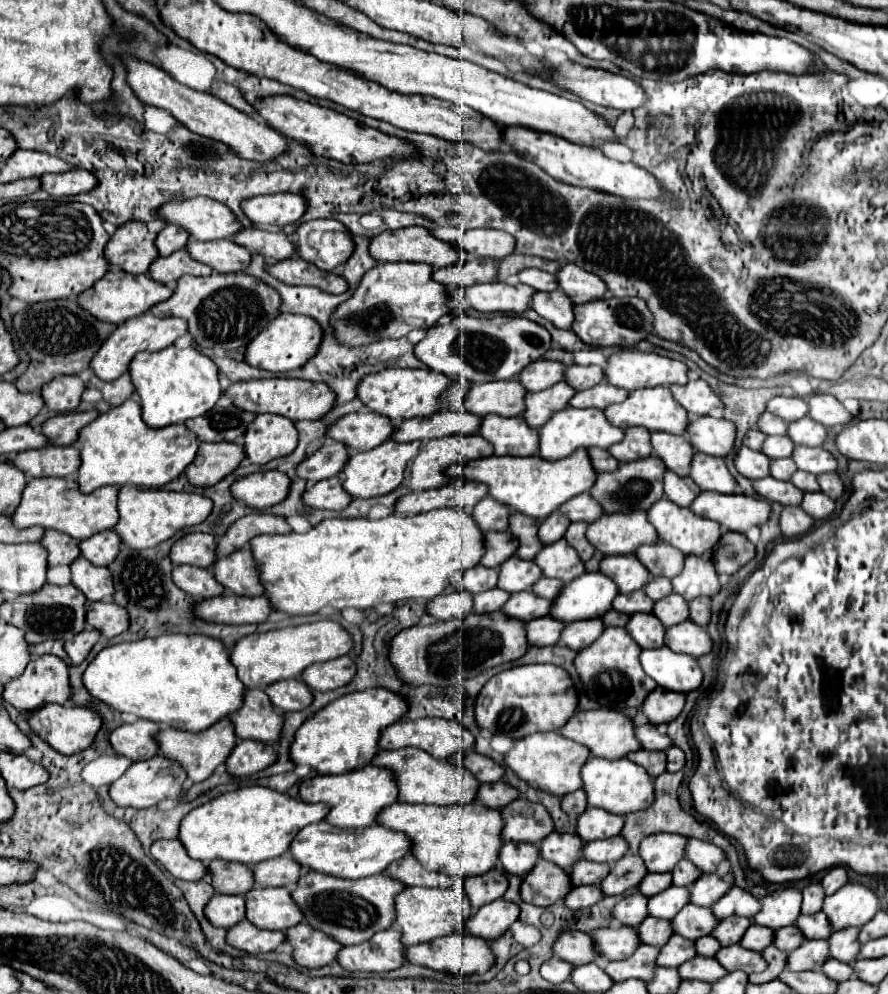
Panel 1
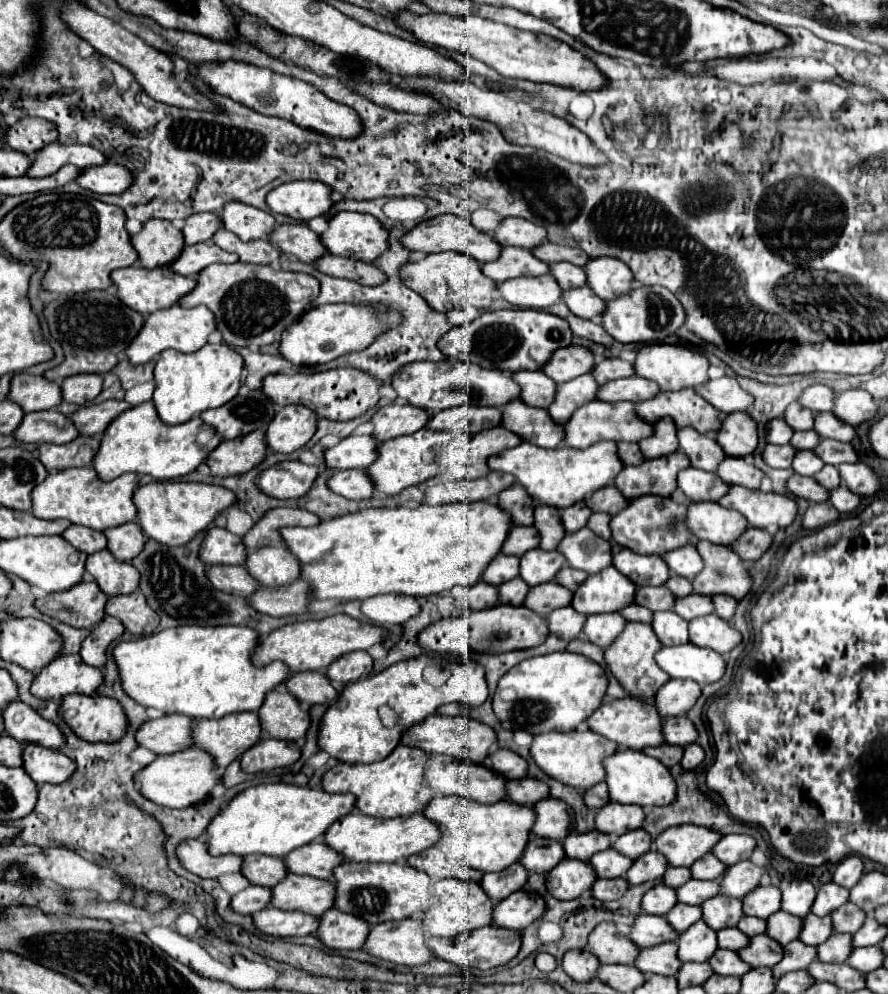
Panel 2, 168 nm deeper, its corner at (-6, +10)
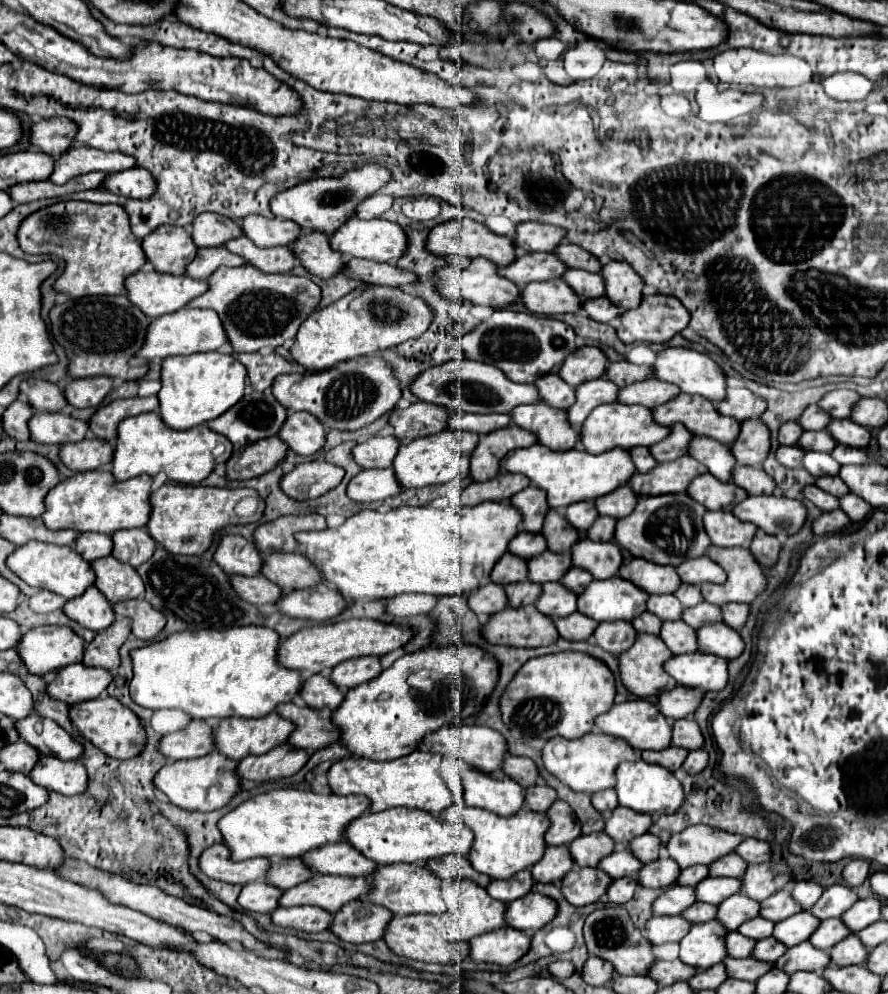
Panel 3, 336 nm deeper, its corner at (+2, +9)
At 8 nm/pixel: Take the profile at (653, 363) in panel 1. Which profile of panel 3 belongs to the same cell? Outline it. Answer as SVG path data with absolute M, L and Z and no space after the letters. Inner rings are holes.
M666 348L656 358L654 376L658 380L676 384L686 394L700 394L700 396L708 398L714 404L722 402L722 398L726 396L726 374L724 374L724 370L710 356L706 356L702 352L696 352L696 350L688 350L688 348Z

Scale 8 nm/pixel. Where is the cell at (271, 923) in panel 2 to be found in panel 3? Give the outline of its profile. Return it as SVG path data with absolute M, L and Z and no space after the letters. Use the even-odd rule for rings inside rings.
M296 906L296 908L278 908L272 912L276 926L306 930L306 932L324 932L334 922L334 914L316 906Z

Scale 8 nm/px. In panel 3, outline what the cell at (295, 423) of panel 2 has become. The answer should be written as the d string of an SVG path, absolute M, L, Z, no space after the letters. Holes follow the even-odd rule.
M292 412L288 414L288 420L278 436L296 454L312 456L326 442L326 428L318 422L318 418L308 412Z

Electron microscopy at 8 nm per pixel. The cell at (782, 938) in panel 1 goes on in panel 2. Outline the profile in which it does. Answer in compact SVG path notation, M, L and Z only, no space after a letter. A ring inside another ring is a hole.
M808 913L802 919L802 929L798 939L806 945L820 945L822 941L826 941L826 937L830 937L830 933L832 933L830 917L818 917L814 913Z

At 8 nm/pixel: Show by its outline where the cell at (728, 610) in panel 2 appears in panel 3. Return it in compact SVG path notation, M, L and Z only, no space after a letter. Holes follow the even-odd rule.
M726 604L726 606L722 606L722 612L724 612L724 622L730 628L740 630L748 620L750 606L748 604Z

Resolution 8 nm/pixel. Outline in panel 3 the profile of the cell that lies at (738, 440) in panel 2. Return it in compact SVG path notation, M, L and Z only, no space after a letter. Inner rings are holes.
M762 420L742 422L738 440L730 446L734 458L746 466L762 466L770 452L770 430Z

